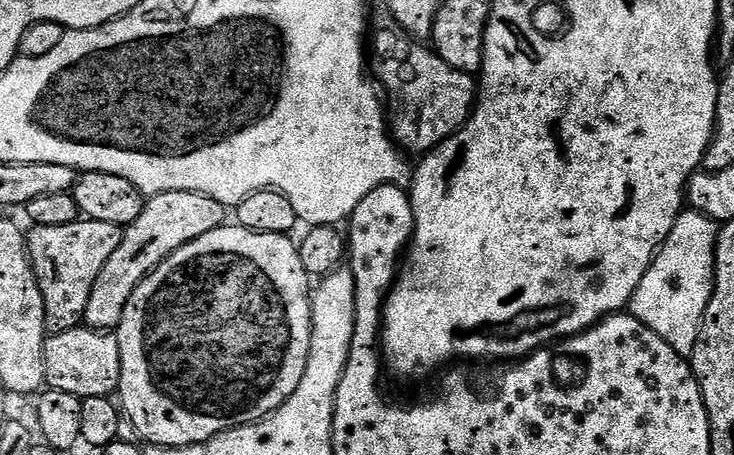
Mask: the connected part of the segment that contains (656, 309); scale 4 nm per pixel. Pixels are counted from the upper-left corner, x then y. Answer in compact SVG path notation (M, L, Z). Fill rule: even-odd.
M681 211L680 217L674 222L674 230L670 230L638 290L634 290L632 295L631 315L654 330L654 334L658 334L666 346L685 358L692 355L706 306L710 306L716 273L717 231L717 221L701 212Z

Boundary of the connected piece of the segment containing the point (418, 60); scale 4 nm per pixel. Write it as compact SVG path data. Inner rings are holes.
M380 10L380 13L373 20L371 17L370 35L366 40L366 52L370 57L371 75L386 97L386 115L391 135L405 153L420 152L419 154L427 154L431 152L446 138L453 136L472 115L472 109L476 106L478 95L477 77L470 72L454 70L454 66L442 62L442 58L436 51L427 43L417 40L415 36L408 33L392 17L391 12Z

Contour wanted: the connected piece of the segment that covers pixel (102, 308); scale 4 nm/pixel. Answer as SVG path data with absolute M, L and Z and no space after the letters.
M174 190L147 197L142 214L138 214L138 218L134 218L134 222L124 228L122 246L118 246L118 250L110 254L110 262L102 266L102 274L98 274L94 290L90 290L84 324L97 332L119 329L126 306L138 285L161 262L170 258L170 254L202 238L202 234L210 234L210 230L225 227L224 212L225 204L197 192Z

